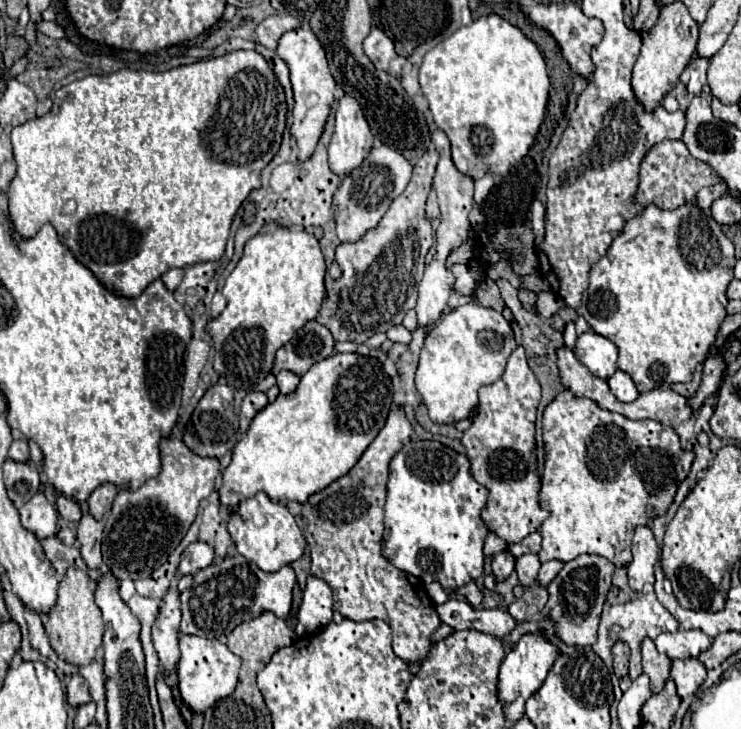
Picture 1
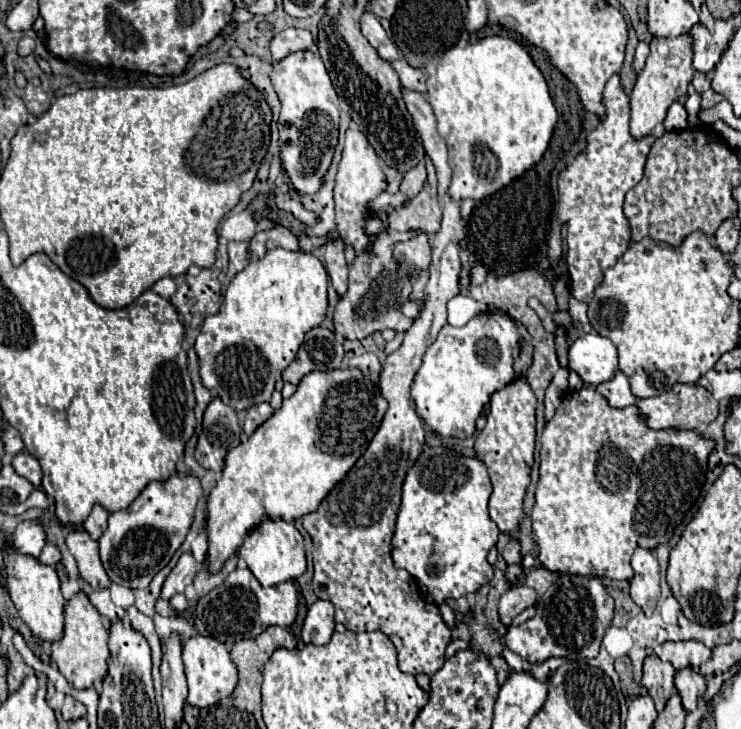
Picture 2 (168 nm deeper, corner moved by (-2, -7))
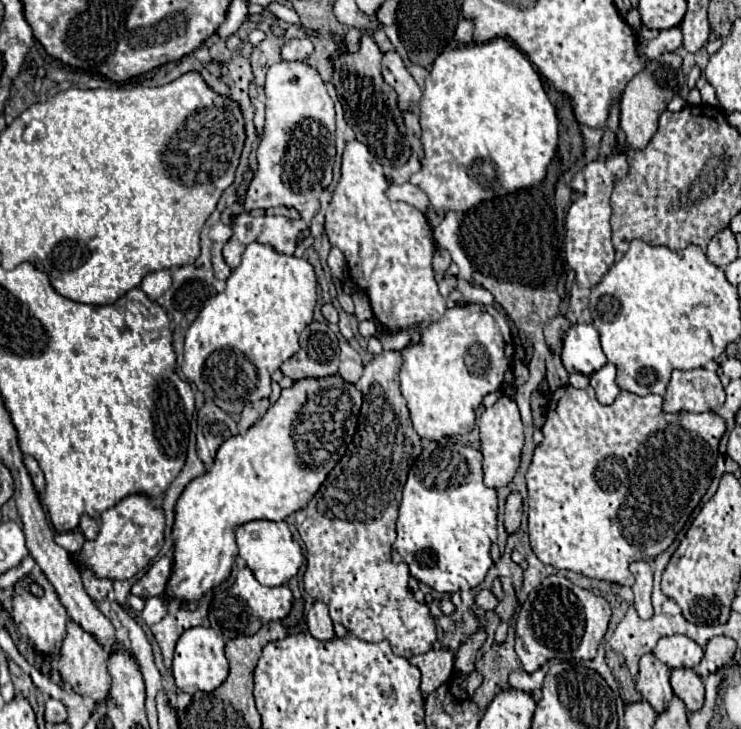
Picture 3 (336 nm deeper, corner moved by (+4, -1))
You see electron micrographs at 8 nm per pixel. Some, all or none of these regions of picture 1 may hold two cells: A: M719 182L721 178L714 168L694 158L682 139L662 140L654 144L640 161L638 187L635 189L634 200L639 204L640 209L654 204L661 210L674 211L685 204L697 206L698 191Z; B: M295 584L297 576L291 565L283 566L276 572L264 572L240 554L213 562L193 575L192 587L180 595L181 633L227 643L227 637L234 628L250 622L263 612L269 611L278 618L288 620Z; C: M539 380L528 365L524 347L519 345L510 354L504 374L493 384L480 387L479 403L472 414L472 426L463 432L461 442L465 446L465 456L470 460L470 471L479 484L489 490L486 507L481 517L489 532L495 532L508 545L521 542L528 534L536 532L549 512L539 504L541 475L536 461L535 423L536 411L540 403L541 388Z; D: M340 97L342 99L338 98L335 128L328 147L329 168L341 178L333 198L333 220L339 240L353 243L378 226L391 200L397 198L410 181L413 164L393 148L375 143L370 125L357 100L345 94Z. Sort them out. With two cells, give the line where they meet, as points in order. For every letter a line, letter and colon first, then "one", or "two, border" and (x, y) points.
A: one
B: one
C: one
D: two, border (375, 143), (369, 149), (363, 162), (341, 179)

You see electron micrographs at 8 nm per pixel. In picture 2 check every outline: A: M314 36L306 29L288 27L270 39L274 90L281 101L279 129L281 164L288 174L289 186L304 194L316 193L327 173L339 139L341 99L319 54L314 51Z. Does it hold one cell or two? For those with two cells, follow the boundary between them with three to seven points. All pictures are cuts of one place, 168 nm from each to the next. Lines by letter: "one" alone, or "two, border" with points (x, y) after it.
A: two, border (313, 49), (296, 50), (272, 62)

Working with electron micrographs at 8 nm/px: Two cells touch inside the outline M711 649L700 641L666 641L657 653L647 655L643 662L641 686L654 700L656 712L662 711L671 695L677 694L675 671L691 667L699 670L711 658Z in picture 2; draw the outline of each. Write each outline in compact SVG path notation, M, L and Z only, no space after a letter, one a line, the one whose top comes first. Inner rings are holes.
M666 641L661 643L657 649L659 658L662 661L672 664L675 671L691 667L699 670L707 660L711 658L711 649L700 641Z
M654 652L644 658L641 686L654 700L656 712L662 711L668 698L677 694L674 674L672 664L662 661L658 653Z

